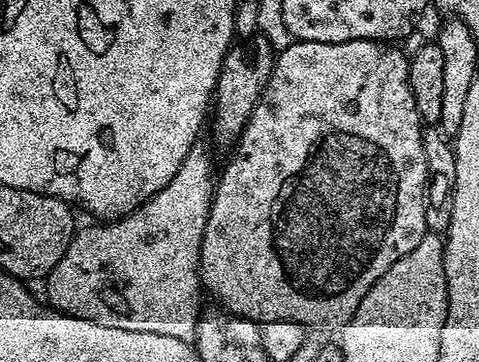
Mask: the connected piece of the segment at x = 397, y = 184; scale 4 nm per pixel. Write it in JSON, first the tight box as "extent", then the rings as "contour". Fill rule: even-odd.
{"extent":[200,40,430,330],"contour":[[[297,40],[288,47],[279,49],[260,104],[252,111],[244,133],[234,145],[232,161],[215,181],[212,208],[204,227],[204,240],[200,243],[200,278],[203,291],[220,300],[219,307],[223,311],[255,320],[261,325],[285,320],[305,326],[325,324],[328,328],[336,328],[335,330],[343,329],[354,318],[370,286],[374,286],[378,278],[382,278],[382,274],[386,274],[386,270],[390,270],[390,266],[398,262],[398,258],[410,254],[410,250],[414,250],[414,246],[418,246],[418,242],[422,242],[424,235],[430,231],[424,205],[428,194],[424,128],[418,106],[414,102],[414,94],[410,90],[409,57],[403,56],[396,48],[399,47],[378,40],[351,40],[341,44]]]}

